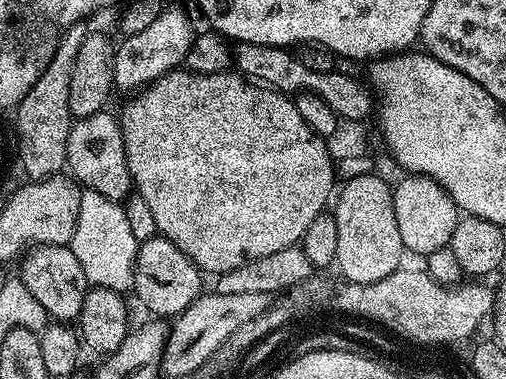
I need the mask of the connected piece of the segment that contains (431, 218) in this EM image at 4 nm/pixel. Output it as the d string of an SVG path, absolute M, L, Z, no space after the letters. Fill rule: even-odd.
M402 176L393 187L396 224L400 228L400 240L407 251L425 256L449 247L450 237L456 228L460 211L456 203L446 195L439 182L421 176Z

